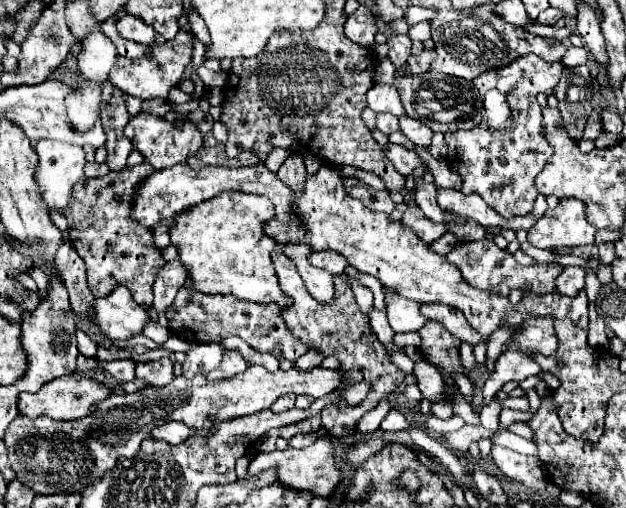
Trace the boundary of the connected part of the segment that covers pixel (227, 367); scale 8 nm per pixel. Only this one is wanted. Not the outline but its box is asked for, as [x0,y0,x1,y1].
[207,350,247,380]

